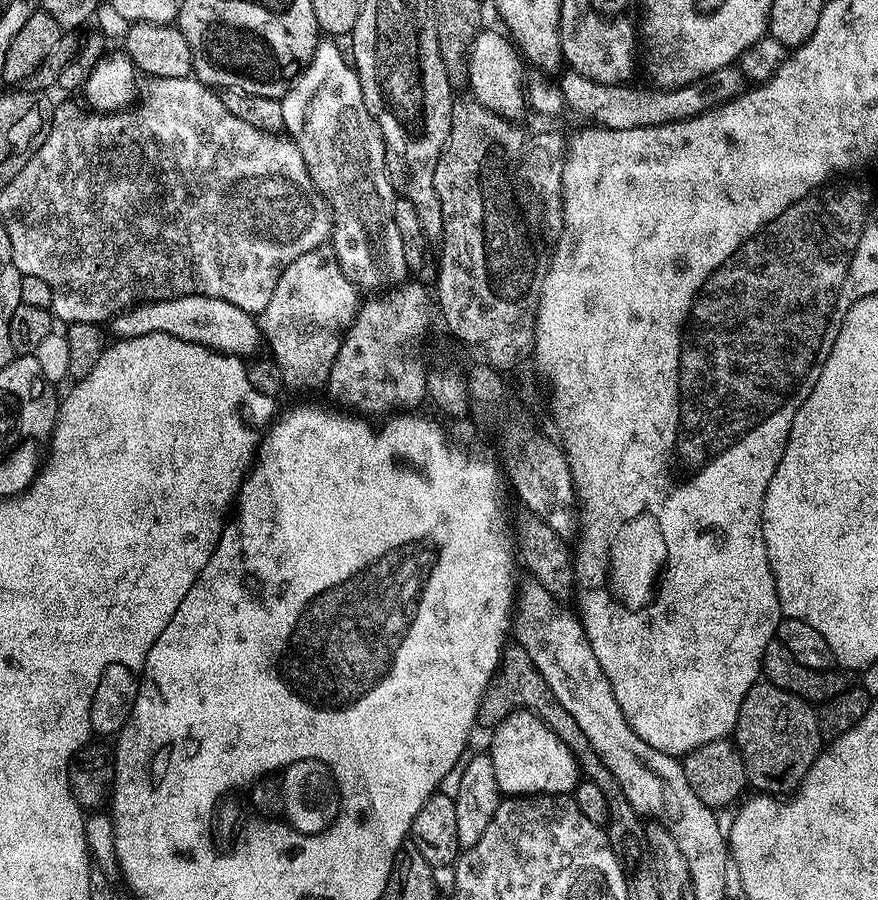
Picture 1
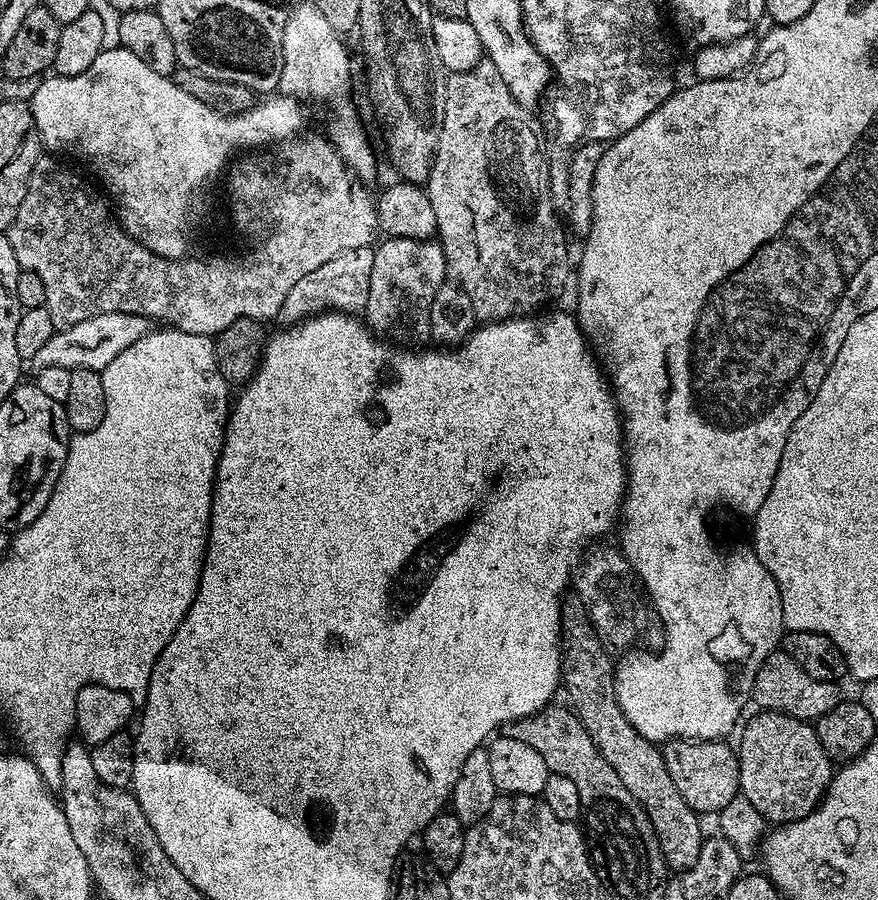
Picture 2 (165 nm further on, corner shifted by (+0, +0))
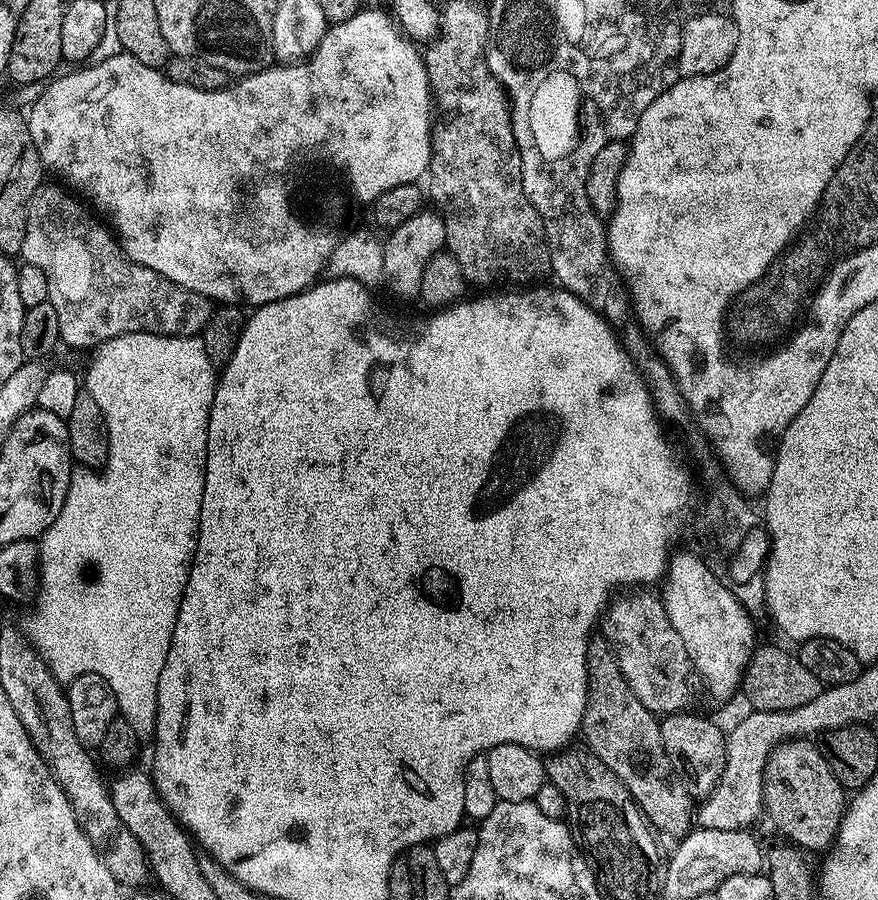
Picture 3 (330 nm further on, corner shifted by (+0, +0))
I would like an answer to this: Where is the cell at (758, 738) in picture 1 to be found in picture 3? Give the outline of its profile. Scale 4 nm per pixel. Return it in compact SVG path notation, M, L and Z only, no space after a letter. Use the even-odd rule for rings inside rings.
M804 738L780 744L768 756L764 771L766 816L772 819L785 841L808 854L823 853L835 845L846 811L846 789L834 778L834 770L830 770L823 751L812 744L815 743Z

